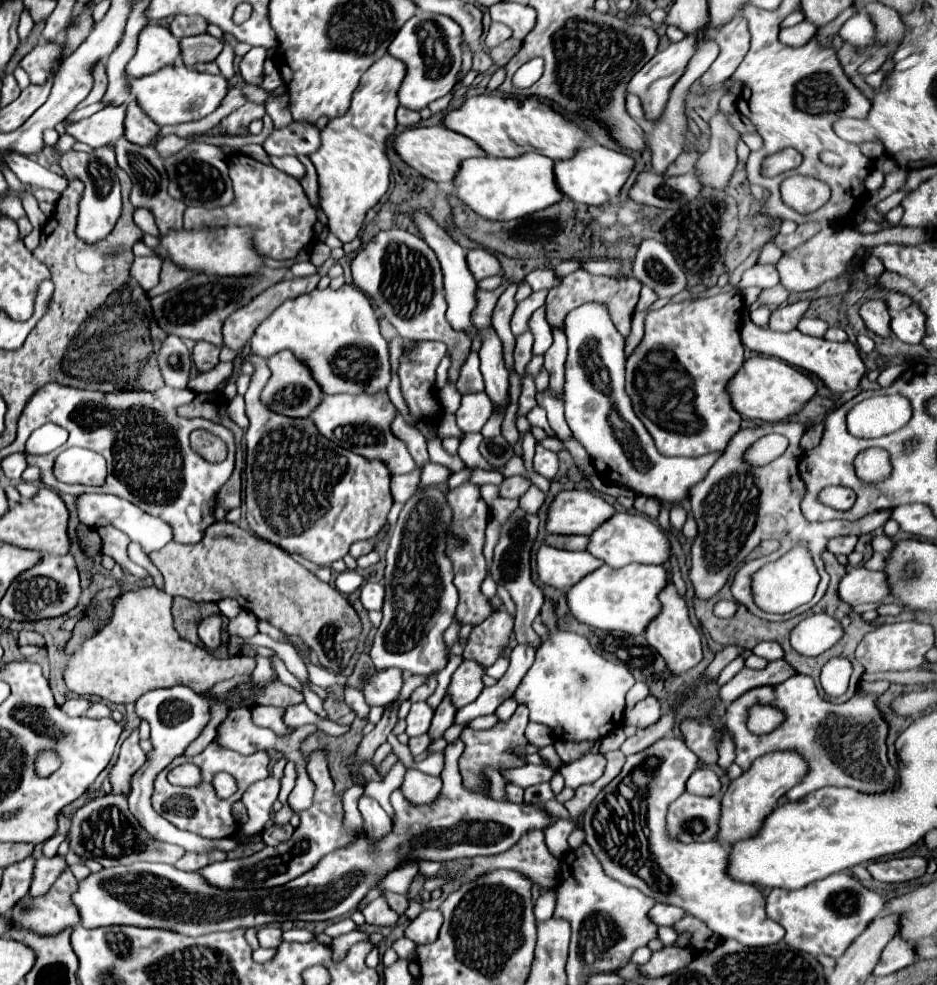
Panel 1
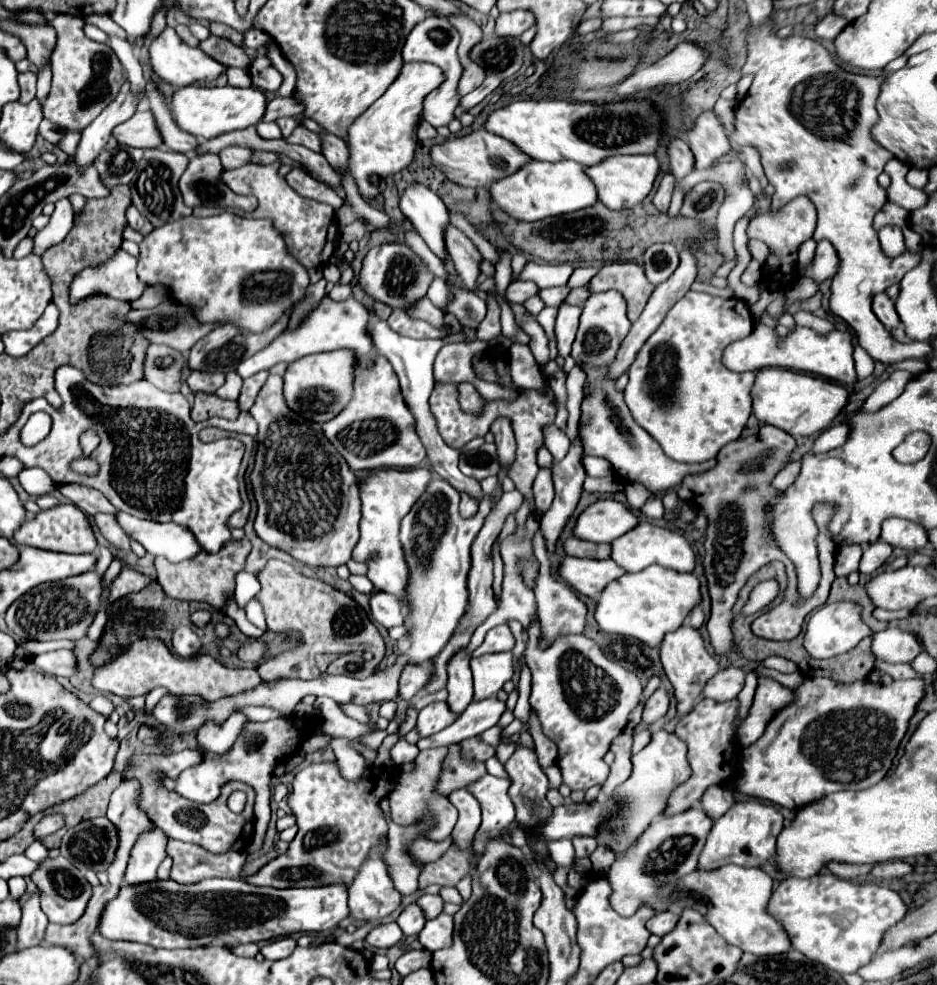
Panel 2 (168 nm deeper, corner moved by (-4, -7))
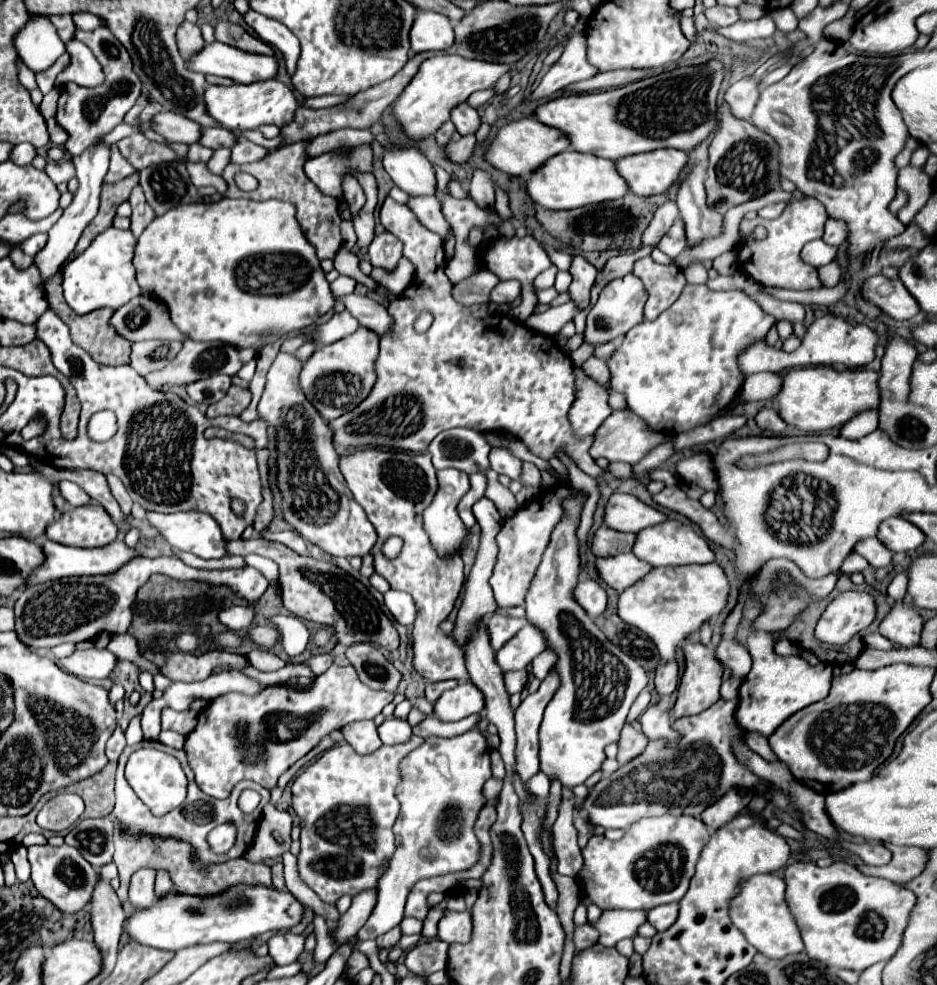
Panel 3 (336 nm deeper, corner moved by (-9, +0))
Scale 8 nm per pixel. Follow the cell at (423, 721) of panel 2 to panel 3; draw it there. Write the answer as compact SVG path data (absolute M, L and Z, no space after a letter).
M472 682L458 684L452 690L446 690L436 702L434 702L434 718L440 718L442 722L456 722L470 714L484 710L484 696L482 692L472 686Z

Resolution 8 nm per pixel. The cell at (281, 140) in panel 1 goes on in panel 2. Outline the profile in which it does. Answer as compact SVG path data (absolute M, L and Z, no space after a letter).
M255 151L253 155L251 155L251 159L249 159L249 163L259 163L259 165L271 165L271 163L275 163L279 157L277 157L277 153L269 153L269 151Z

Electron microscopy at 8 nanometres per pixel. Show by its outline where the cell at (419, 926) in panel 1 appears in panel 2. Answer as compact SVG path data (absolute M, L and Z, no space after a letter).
M445 913L427 921L419 933L421 945L429 951L437 951L451 945L451 937L453 937L453 917Z

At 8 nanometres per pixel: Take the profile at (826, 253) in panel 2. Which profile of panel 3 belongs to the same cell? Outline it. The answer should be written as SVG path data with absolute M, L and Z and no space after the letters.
M828 220L826 222L826 244L830 246L840 246L846 240L846 230L844 230L844 222L836 222L836 220Z

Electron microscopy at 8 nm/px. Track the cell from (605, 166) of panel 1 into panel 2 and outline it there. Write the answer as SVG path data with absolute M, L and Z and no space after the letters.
M615 155L599 165L587 167L585 171L593 179L599 193L599 201L603 205L607 205L609 209L625 209L641 203L649 195L649 191L653 189L653 181L659 175L659 169L661 163L655 155Z

